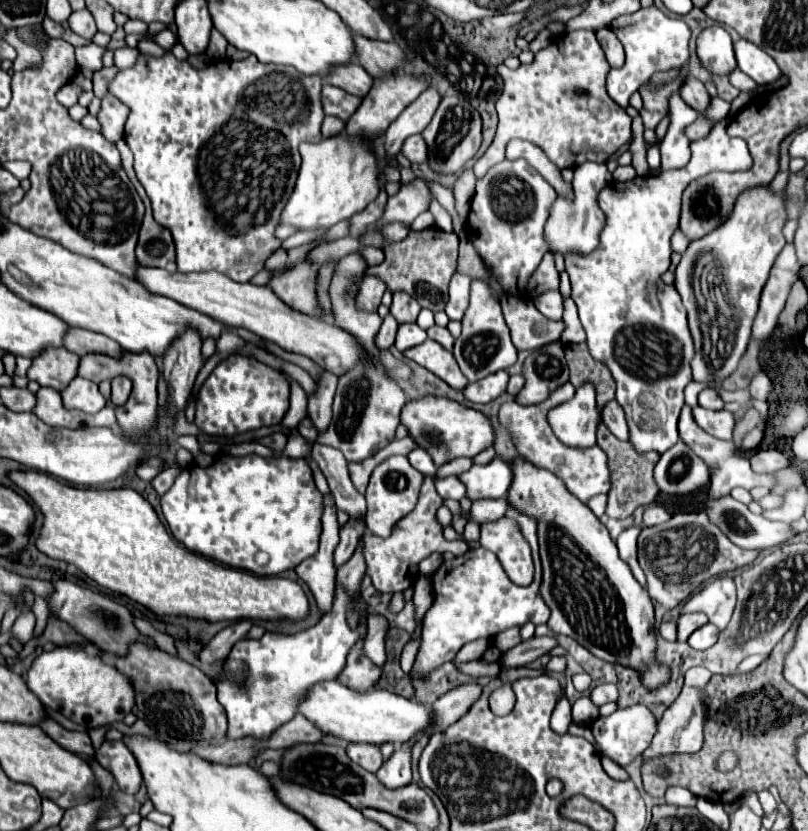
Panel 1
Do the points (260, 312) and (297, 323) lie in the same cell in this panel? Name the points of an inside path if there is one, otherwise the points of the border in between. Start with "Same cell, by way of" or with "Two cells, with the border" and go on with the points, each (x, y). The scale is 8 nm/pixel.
Same cell, by way of (278, 320)

